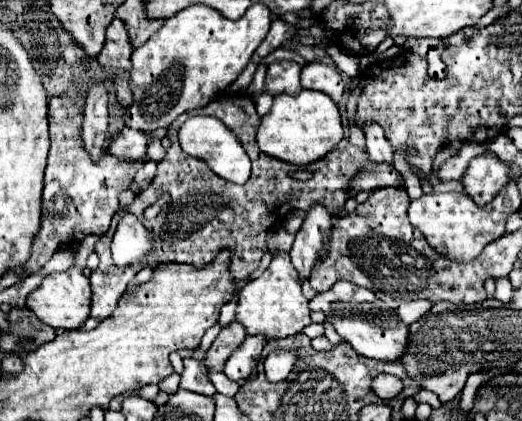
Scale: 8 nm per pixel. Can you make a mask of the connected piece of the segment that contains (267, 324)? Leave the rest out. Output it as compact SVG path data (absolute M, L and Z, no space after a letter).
M286 252L278 254L270 266L252 282L248 282L238 294L236 320L244 326L248 336L264 336L266 340L288 338L300 334L310 324L308 300L302 296L298 272L294 270Z

